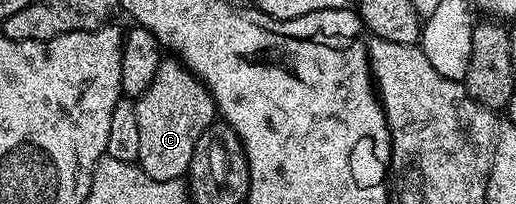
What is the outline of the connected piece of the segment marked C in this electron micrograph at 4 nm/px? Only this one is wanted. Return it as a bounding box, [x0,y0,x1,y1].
[135,58,218,181]

